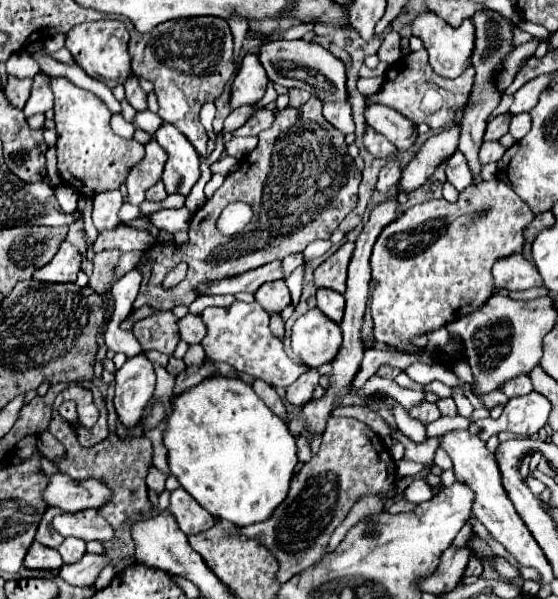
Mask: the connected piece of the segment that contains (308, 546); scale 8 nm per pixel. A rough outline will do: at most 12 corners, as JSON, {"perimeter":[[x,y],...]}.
{"perimeter":[[330,417],[272,517],[246,527],[286,583],[362,495],[392,489],[380,435]]}

